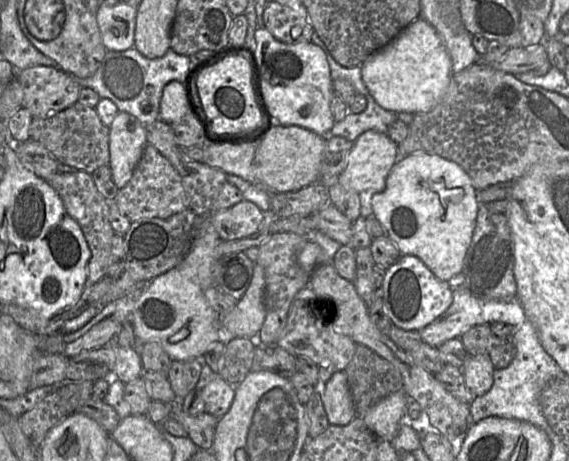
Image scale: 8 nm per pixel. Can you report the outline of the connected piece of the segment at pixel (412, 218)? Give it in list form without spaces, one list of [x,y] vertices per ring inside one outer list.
[[[413,152],[408,156],[400,156],[388,174],[385,189],[381,192],[376,192],[373,194],[371,204],[372,212],[384,227],[386,235],[394,242],[402,255],[413,255],[418,257],[438,279],[449,282],[452,288],[452,296],[454,288],[466,286],[466,276],[463,274],[464,259],[470,246],[476,226],[479,201],[477,199],[477,192],[473,187],[471,178],[457,163],[445,159],[439,155],[425,152]]]

